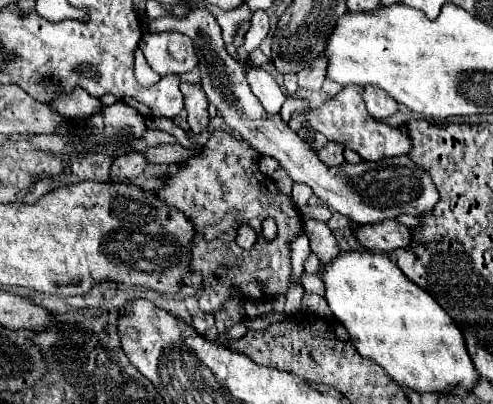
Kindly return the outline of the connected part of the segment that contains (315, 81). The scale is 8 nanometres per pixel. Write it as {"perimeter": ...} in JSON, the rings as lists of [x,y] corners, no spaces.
{"perimeter":[[[319,56],[315,58],[305,70],[297,74],[299,78],[299,88],[303,90],[321,90],[321,84],[327,78],[327,58]]]}

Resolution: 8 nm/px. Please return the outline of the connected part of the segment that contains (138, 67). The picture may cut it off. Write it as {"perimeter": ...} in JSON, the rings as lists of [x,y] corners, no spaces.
{"perimeter":[[[141,48],[135,50],[134,73],[137,82],[141,84],[141,86],[153,86],[153,84],[157,84],[157,80],[159,80],[159,76],[157,76],[157,74],[151,70],[151,66],[147,64],[147,60],[145,60]]]}

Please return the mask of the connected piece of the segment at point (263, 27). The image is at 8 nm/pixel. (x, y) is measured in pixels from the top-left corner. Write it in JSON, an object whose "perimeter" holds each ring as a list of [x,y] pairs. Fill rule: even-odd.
{"perimeter":[[[255,10],[251,16],[251,28],[245,34],[245,44],[237,50],[239,52],[239,62],[245,64],[247,56],[251,50],[255,50],[268,35],[270,31],[269,17],[265,10]]]}

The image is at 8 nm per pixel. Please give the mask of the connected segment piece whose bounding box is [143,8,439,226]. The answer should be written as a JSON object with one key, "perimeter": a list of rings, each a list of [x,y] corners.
{"perimeter":[[[195,8],[187,18],[161,17],[149,20],[144,17],[147,32],[150,34],[177,30],[187,34],[193,40],[195,54],[199,58],[201,70],[201,86],[207,94],[207,100],[217,108],[217,112],[225,118],[227,126],[233,128],[241,138],[245,138],[259,154],[273,156],[295,182],[305,182],[311,186],[315,196],[319,196],[329,208],[347,216],[353,224],[377,224],[385,220],[395,220],[399,214],[423,216],[439,202],[437,188],[425,170],[421,170],[409,156],[391,156],[381,158],[379,162],[359,162],[359,164],[341,164],[335,168],[325,166],[315,150],[305,146],[305,142],[289,130],[289,126],[281,120],[279,114],[269,114],[257,102],[253,92],[249,90],[249,82],[245,78],[243,66],[231,58],[225,50],[225,42],[221,36],[221,26],[215,16],[205,8]]]}

